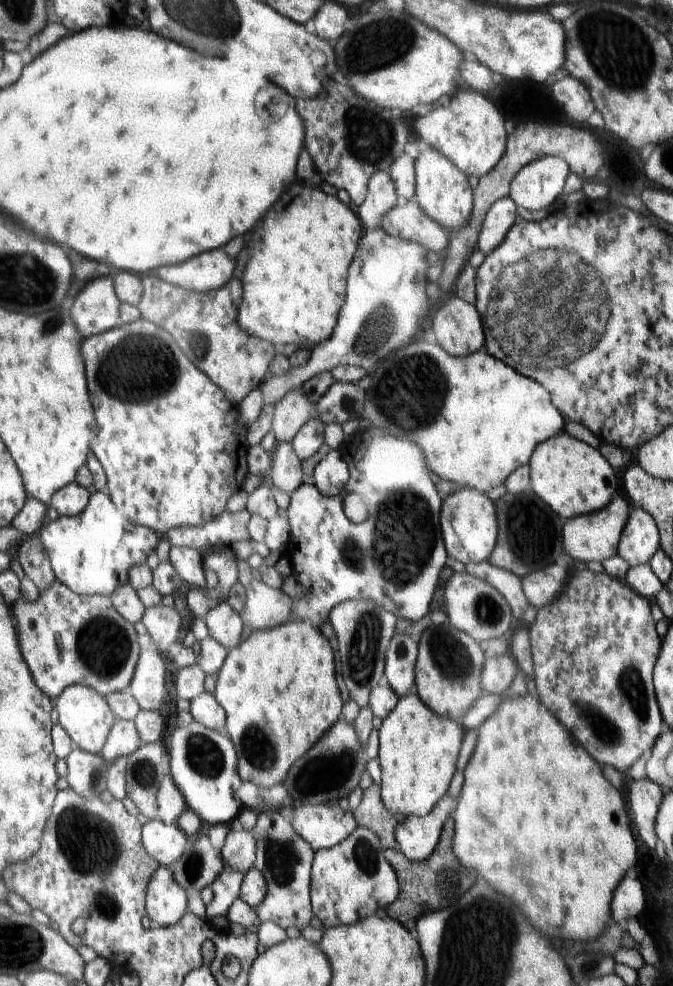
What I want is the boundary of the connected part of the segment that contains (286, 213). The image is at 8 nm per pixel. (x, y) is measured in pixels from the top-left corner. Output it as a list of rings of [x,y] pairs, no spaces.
[[[295,183],[290,190],[286,190],[286,198],[278,198],[278,202],[274,202],[274,210],[270,210],[270,214],[266,214],[266,222],[262,222],[262,226],[258,226],[258,230],[254,230],[252,240],[250,240],[250,254],[252,256],[244,269],[244,276],[240,279],[242,286],[245,287],[245,297],[242,298],[241,308],[238,309],[238,322],[241,323],[241,329],[246,334],[273,342],[280,348],[286,345],[313,348],[328,341],[337,326],[341,306],[345,304],[348,269],[354,258],[358,241],[362,238],[362,225],[358,216],[352,212],[352,208],[348,208],[348,204],[344,206],[337,196],[324,194],[320,187],[308,188],[308,185],[302,186],[302,184]]]

